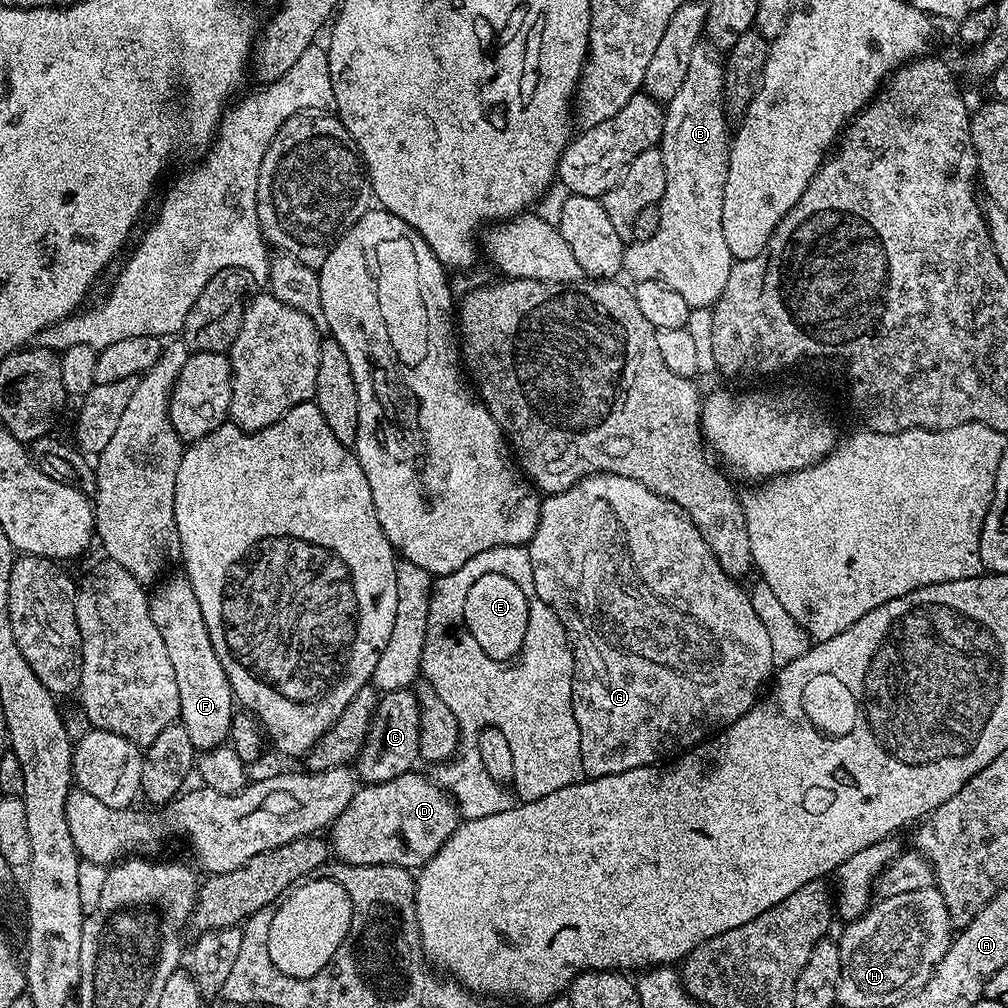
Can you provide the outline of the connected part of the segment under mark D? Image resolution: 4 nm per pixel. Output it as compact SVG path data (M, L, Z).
M413 770L402 774L398 778L390 778L390 782L378 782L377 784L364 784L357 787L354 798L350 798L350 806L346 806L346 810L342 810L342 814L337 816L330 825L330 852L333 857L341 864L393 864L399 868L407 868L409 870L419 870L424 867L426 862L430 862L430 858L434 858L434 854L438 854L440 847L448 841L454 834L456 825L461 823L462 816L456 813L458 808L457 801L453 800L435 779L419 776L419 771Z

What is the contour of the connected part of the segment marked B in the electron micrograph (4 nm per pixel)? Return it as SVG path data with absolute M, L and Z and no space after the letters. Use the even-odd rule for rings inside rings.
M697 42L694 46L694 54L690 58L690 67L686 70L686 79L683 80L682 86L678 89L678 94L674 94L672 100L667 101L664 110L664 129L662 130L662 138L659 142L659 150L662 154L662 166L666 166L666 190L660 199L660 219L658 230L650 238L645 240L637 240L629 243L624 250L624 267L625 273L629 272L633 276L633 281L653 280L654 282L662 282L674 290L677 294L682 294L682 298L686 298L689 309L694 308L712 308L716 300L722 294L722 290L726 290L726 278L730 278L730 270L733 266L732 255L730 254L730 246L726 246L726 234L722 234L722 198L726 190L726 174L728 173L728 149L730 147L730 125L724 116L724 66L722 56L717 49L713 48L707 42Z

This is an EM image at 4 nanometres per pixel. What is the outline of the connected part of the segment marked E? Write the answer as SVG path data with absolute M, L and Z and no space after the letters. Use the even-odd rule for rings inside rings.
M485 574L482 580L472 583L470 591L466 593L466 614L474 626L470 635L491 660L510 662L512 650L518 646L522 636L526 635L535 599L525 588L520 588L520 584L514 584L511 578L504 578L500 574Z

